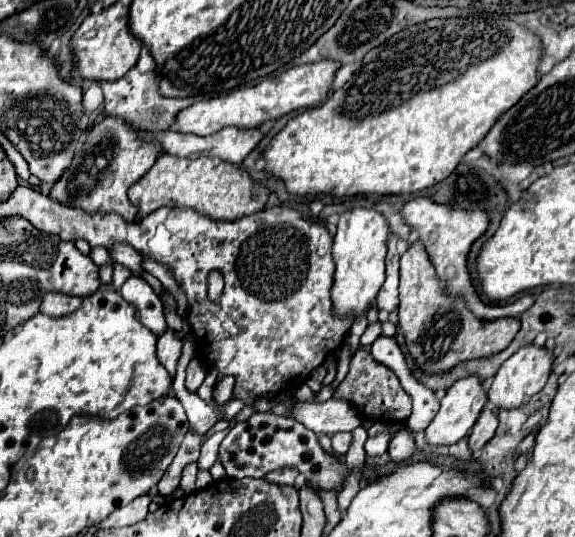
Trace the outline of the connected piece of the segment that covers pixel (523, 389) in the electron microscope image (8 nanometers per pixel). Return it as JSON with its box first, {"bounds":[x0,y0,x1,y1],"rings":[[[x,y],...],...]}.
{"bounds":[489,344,555,408],"rings":[[[525,344],[525,348],[519,348],[495,374],[495,380],[489,388],[489,402],[493,402],[497,408],[519,408],[525,402],[525,398],[529,400],[545,386],[551,374],[553,360],[555,360],[553,350],[547,350],[545,346],[537,344]]]}

